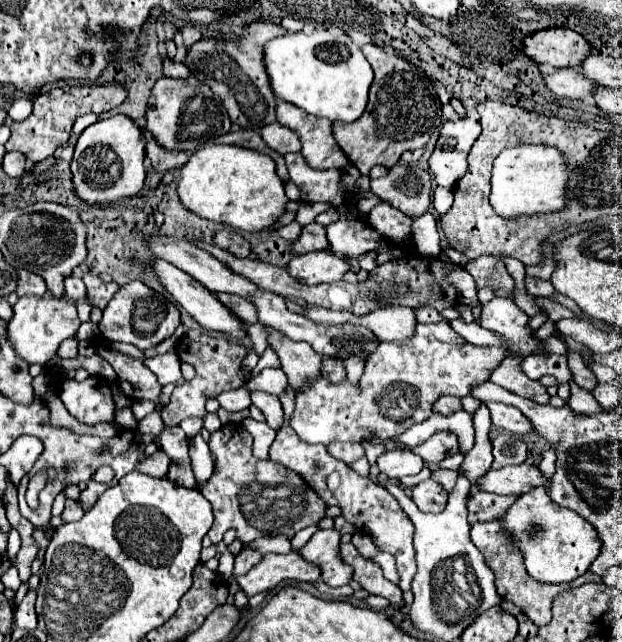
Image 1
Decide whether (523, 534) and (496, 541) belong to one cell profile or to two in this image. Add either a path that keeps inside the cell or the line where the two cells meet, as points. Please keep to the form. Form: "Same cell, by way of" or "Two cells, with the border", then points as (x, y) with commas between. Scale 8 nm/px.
Two cells, with the border (500, 519), (503, 524), (503, 533), (510, 537), (511, 543), (518, 549), (520, 556), (523, 558), (524, 568), (529, 574)

